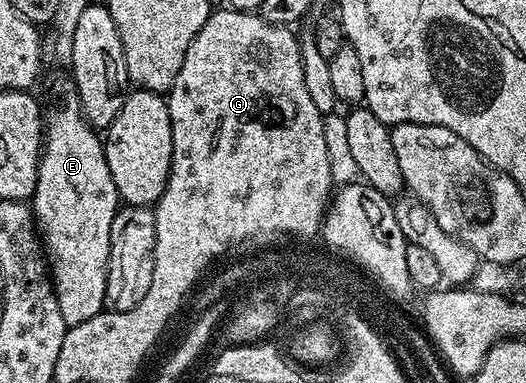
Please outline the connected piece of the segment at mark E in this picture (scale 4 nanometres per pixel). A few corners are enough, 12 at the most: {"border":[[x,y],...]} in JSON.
{"border":[[72,77],[31,209],[66,327],[106,309],[119,199]]}

